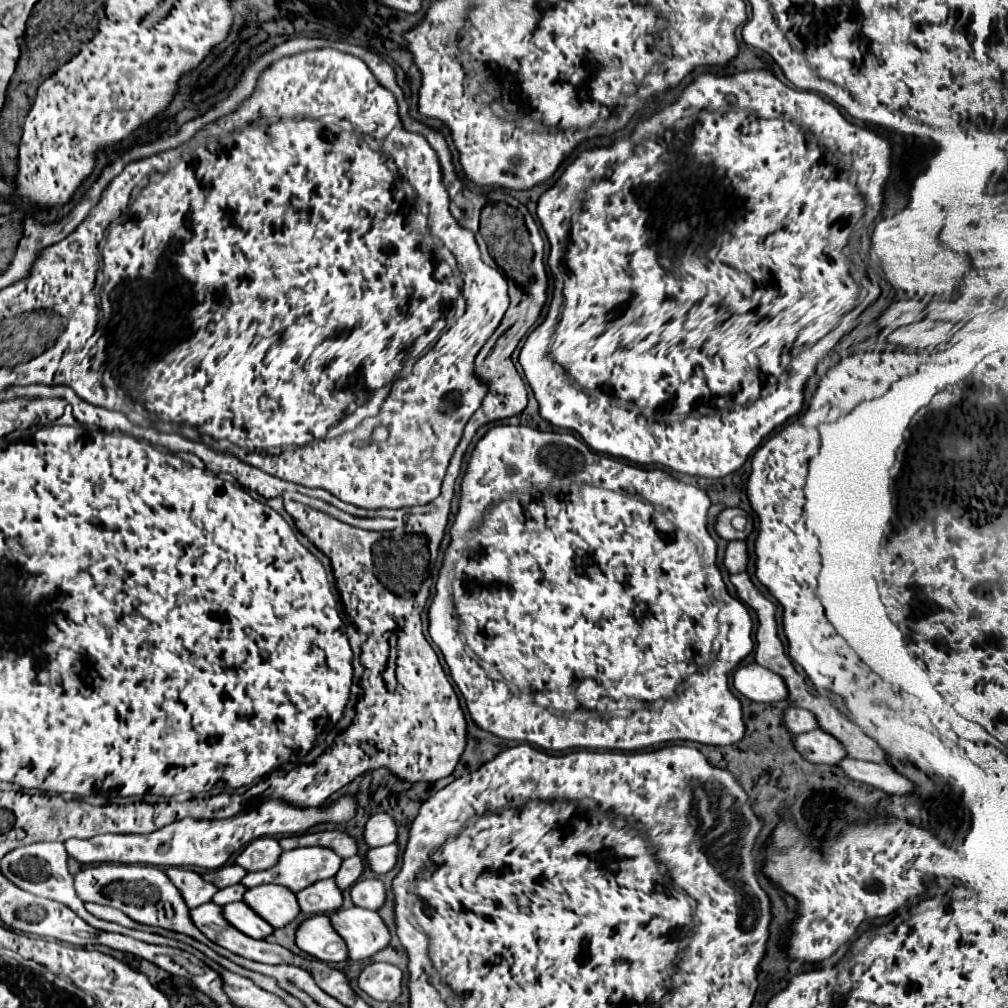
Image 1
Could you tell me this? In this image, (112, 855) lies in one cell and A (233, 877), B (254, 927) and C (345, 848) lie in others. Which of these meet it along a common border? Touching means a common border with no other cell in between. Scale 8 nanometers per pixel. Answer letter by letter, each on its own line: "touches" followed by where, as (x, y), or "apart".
A: touches (217, 868)
B: apart
C: touches (296, 834)

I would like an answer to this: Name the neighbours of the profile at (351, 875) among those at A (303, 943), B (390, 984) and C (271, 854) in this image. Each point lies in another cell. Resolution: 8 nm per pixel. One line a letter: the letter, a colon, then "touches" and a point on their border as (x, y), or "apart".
A: apart
B: apart
C: apart

